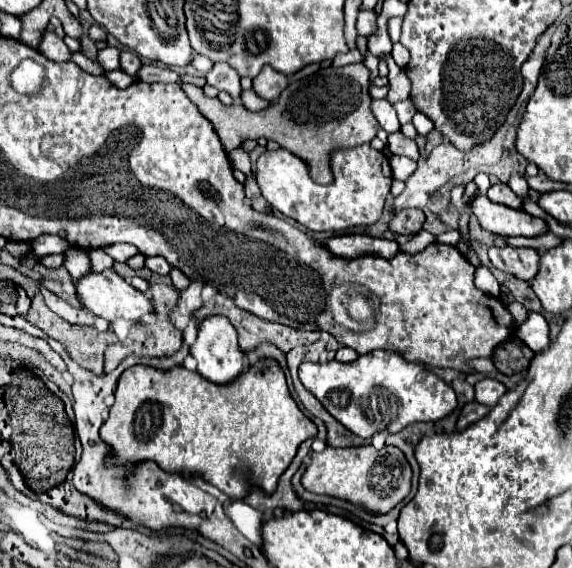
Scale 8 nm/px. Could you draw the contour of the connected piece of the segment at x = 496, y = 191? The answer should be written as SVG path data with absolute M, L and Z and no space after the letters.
M496 184L496 186L490 186L490 190L488 190L488 198L490 198L492 202L504 204L504 206L510 206L510 208L516 208L516 210L522 208L520 198L508 188L508 184Z

